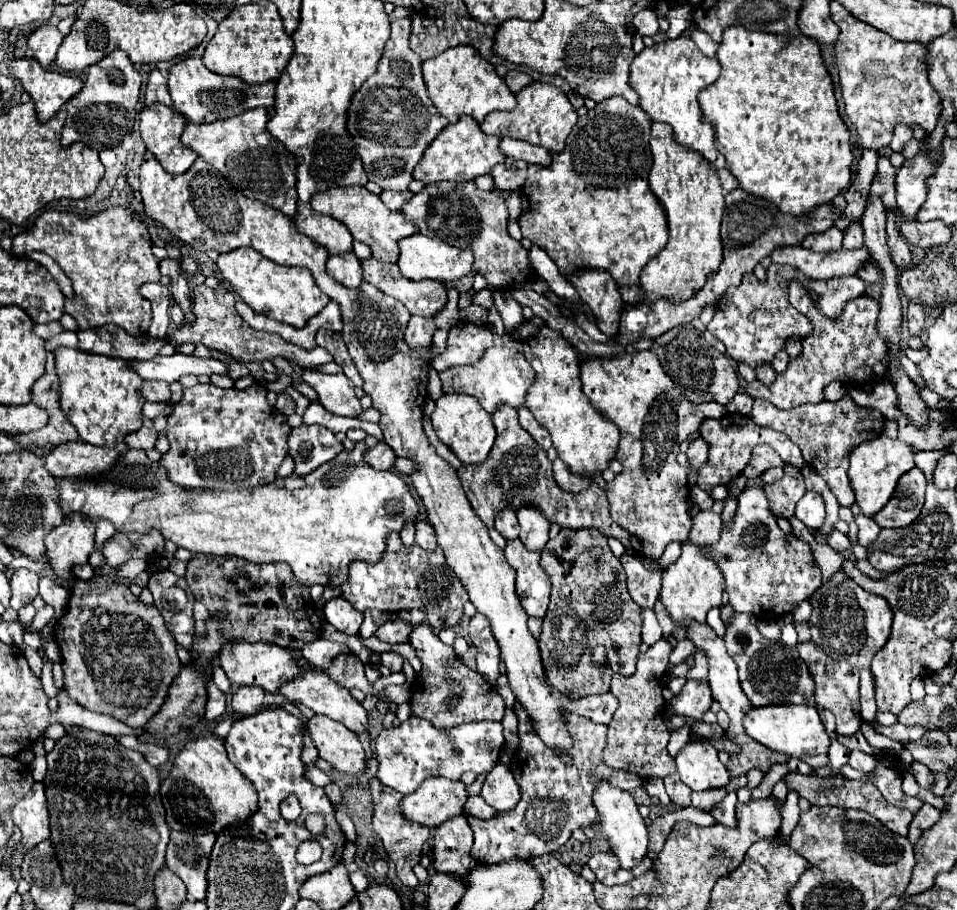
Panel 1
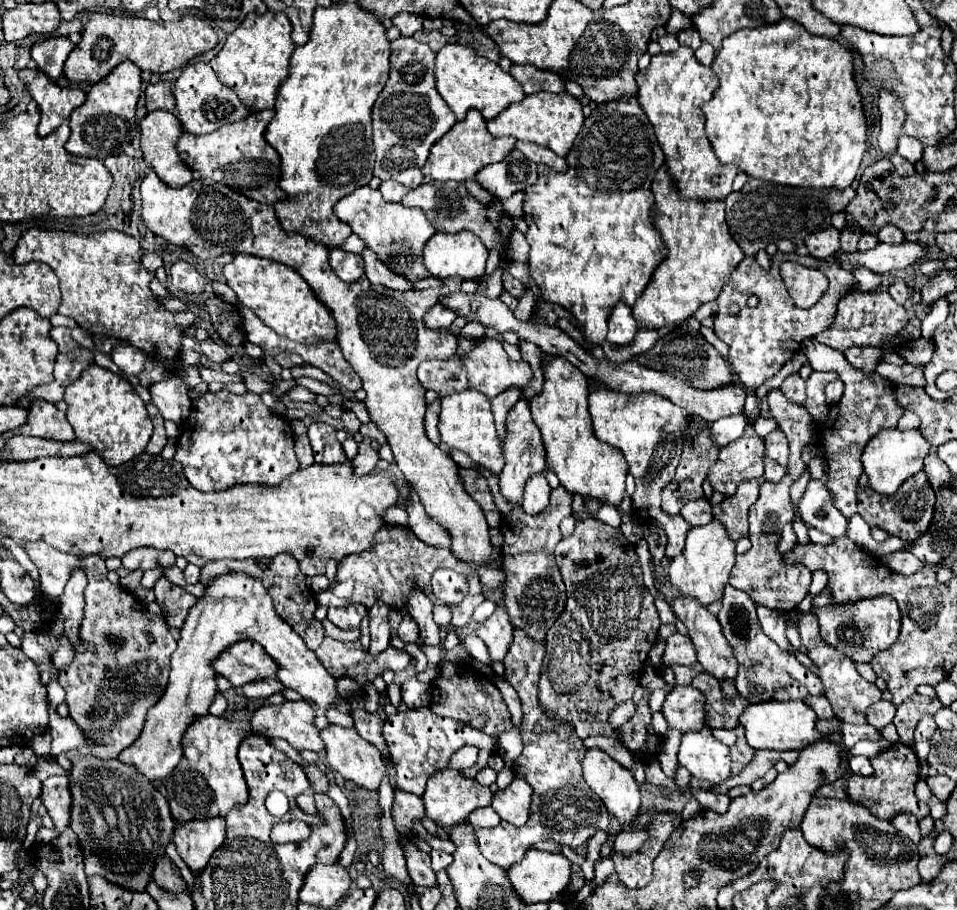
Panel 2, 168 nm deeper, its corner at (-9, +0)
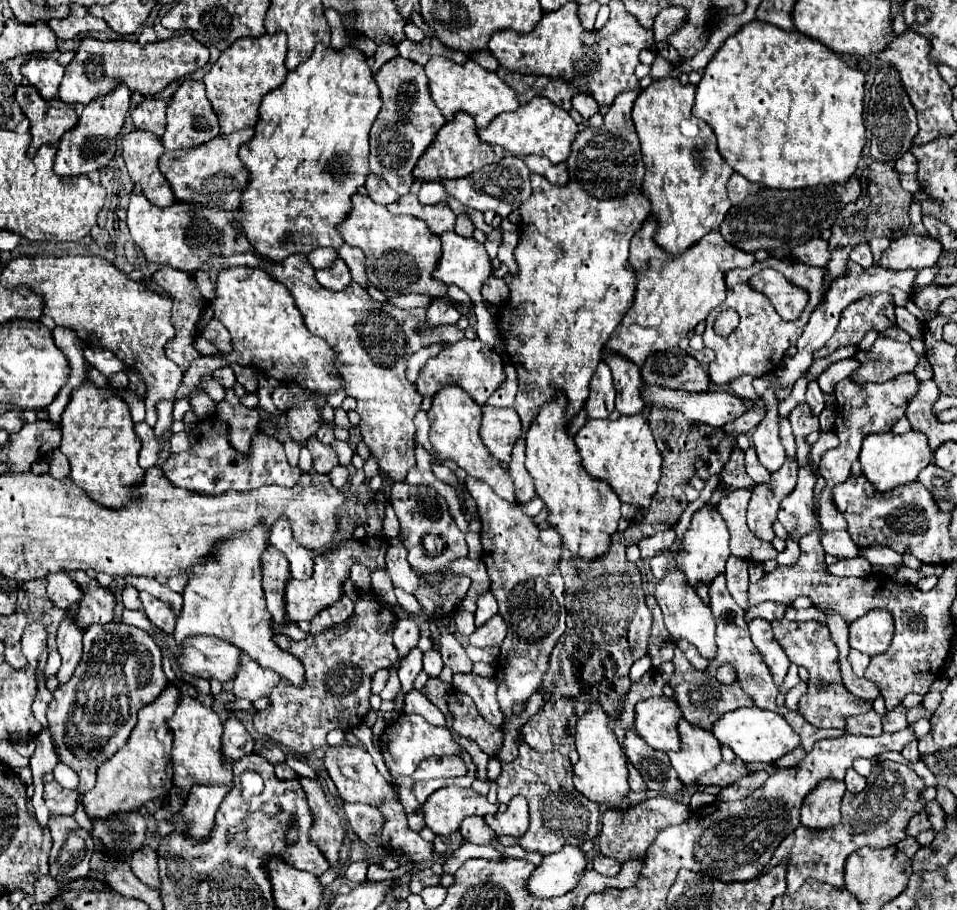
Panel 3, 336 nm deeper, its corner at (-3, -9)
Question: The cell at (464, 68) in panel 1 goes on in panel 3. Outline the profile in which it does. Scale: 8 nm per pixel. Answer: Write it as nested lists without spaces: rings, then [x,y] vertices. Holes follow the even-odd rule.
[[[432,57],[426,65],[428,75],[428,87],[432,93],[434,103],[446,117],[446,121],[452,121],[458,111],[464,111],[476,119],[476,127],[486,127],[494,117],[498,117],[504,111],[514,111],[520,103],[514,95],[514,91],[492,71],[482,69],[476,61],[466,61],[464,65],[454,63],[448,57]]]

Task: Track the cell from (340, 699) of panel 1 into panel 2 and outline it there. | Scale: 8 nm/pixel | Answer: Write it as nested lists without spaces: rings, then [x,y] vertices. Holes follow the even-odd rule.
[[[240,572],[216,576],[214,582],[208,582],[204,588],[204,596],[198,598],[196,604],[188,610],[180,632],[182,638],[178,640],[178,648],[172,654],[172,670],[162,698],[148,710],[144,730],[136,742],[118,754],[120,762],[134,766],[150,782],[166,778],[178,766],[182,758],[182,736],[186,728],[196,716],[208,712],[208,706],[216,696],[216,672],[212,670],[212,660],[216,660],[218,654],[234,642],[246,638],[256,640],[278,664],[278,680],[286,688],[296,690],[302,698],[314,700],[320,708],[328,708],[334,698],[338,698],[336,678],[326,672],[316,654],[278,616],[268,590],[258,578]]]

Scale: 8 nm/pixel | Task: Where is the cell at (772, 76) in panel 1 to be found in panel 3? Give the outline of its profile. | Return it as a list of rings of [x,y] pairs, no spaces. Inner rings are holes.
[[[758,19],[744,25],[736,35],[728,37],[726,43],[718,49],[714,59],[706,65],[702,73],[702,81],[696,89],[696,103],[692,107],[692,115],[706,121],[710,129],[714,131],[718,139],[718,151],[724,157],[724,161],[742,177],[746,177],[752,183],[774,187],[774,189],[804,189],[814,185],[830,185],[838,183],[844,185],[856,171],[856,165],[862,155],[862,147],[866,143],[866,127],[864,127],[864,73],[860,69],[848,67],[834,51],[830,51],[826,45],[822,45],[816,39],[810,39],[798,31],[784,31],[780,27],[774,27],[770,23],[762,23]]]

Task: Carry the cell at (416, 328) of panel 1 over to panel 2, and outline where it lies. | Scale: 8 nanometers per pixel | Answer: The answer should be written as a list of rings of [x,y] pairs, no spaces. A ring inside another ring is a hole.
[[[436,304],[426,312],[424,322],[426,322],[428,328],[448,328],[454,322],[454,318],[456,318],[454,310],[450,310],[442,304]]]

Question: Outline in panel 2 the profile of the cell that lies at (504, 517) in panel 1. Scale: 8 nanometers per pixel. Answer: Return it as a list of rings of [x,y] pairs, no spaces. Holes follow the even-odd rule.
[[[520,398],[512,410],[508,412],[506,418],[506,436],[502,440],[502,450],[504,450],[504,470],[500,474],[500,494],[504,498],[508,498],[514,504],[522,502],[522,492],[524,492],[524,482],[536,474],[542,472],[546,468],[546,460],[544,460],[544,444],[542,444],[542,436],[538,426],[534,424],[532,416],[530,416],[530,408],[528,402],[524,398]]]

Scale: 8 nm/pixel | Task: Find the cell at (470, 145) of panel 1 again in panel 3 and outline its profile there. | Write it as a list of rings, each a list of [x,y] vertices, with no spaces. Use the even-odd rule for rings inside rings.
[[[458,113],[454,117],[454,121],[448,121],[438,131],[434,143],[426,149],[426,153],[422,155],[422,159],[414,167],[412,175],[418,181],[458,179],[458,177],[466,177],[466,175],[472,175],[476,171],[480,171],[484,165],[498,163],[500,157],[502,157],[502,149],[496,151],[496,147],[490,147],[490,145],[486,145],[486,143],[480,141],[478,131],[474,127],[474,119],[470,115],[466,115],[466,113]]]

